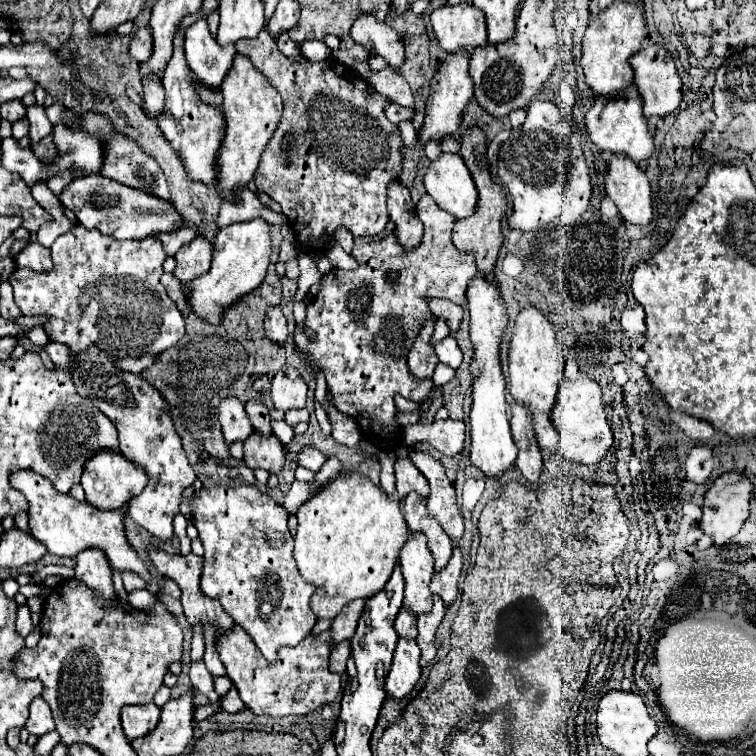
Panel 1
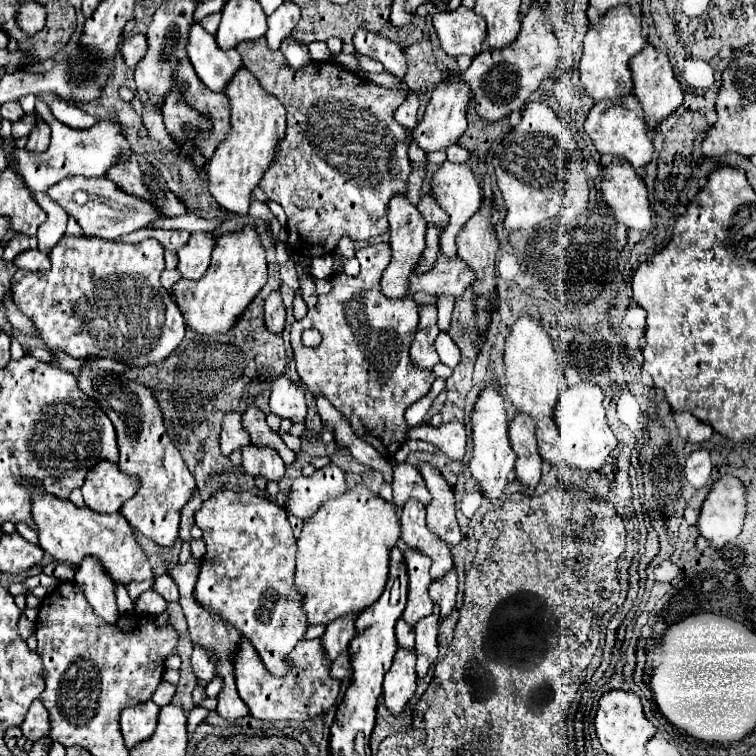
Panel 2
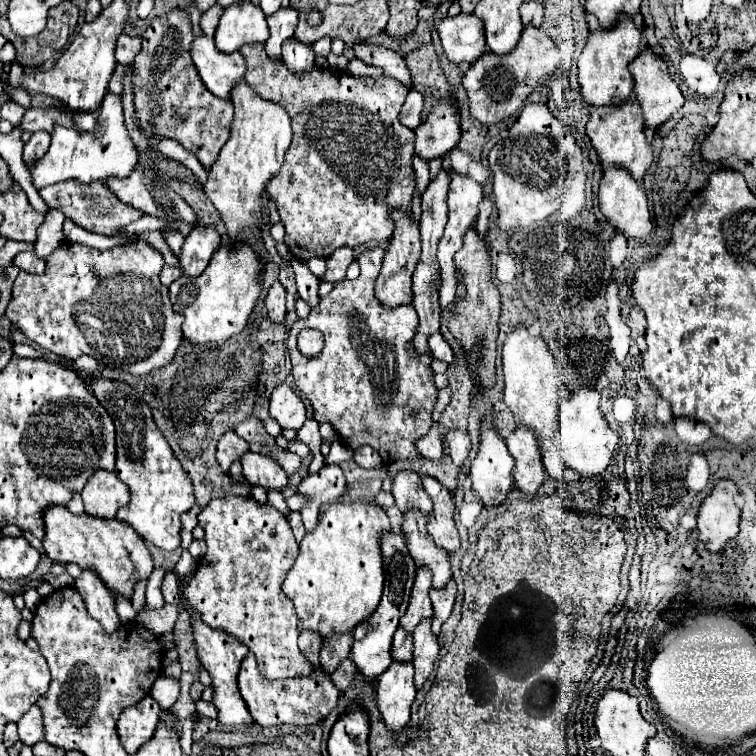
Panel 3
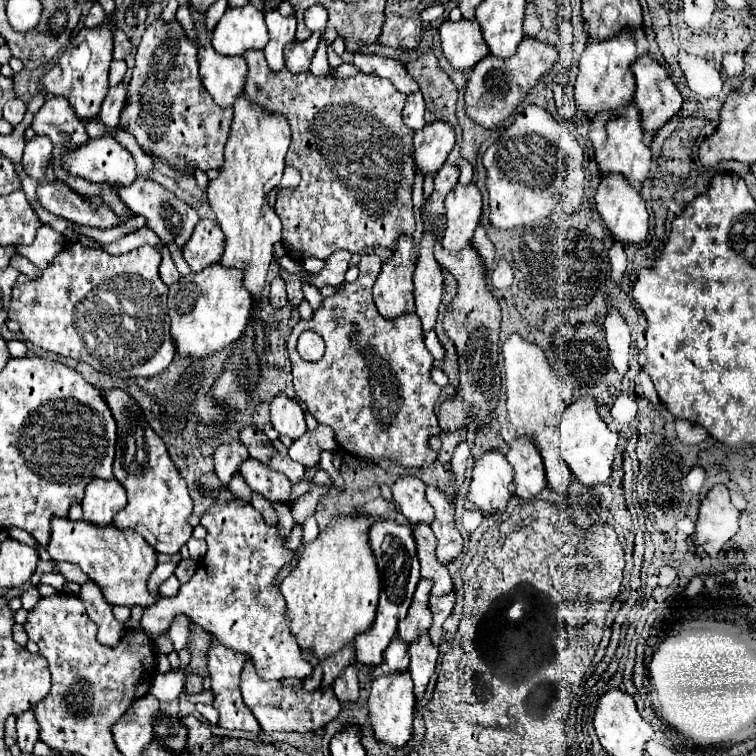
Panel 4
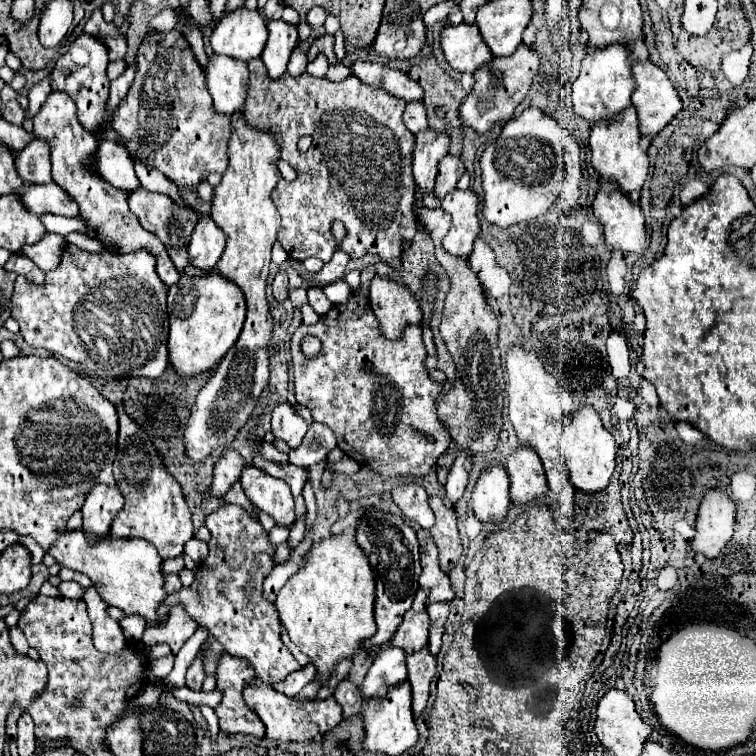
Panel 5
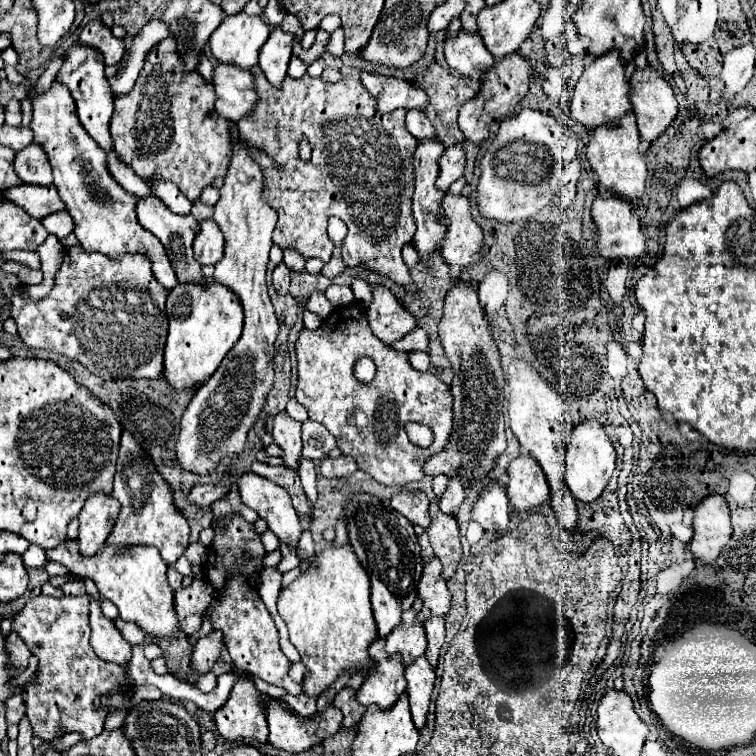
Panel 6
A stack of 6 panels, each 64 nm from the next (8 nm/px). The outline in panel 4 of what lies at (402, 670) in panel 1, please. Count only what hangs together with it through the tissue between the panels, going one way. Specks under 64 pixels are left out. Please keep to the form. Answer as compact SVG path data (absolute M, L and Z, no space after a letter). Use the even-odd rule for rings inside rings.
M408 672L382 676L372 682L372 690L368 698L368 716L370 716L370 724L376 740L390 744L394 748L406 746L414 736L412 714L414 714L414 692L412 692L412 678Z

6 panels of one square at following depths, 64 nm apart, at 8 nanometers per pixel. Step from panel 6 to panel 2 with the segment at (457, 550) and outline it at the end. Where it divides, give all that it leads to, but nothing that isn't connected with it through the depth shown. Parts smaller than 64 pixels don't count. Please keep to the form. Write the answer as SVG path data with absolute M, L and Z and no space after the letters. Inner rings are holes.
M420 464L420 474L426 482L426 488L432 494L432 502L426 508L428 512L428 528L446 544L456 546L462 540L458 522L456 522L456 510L454 510L454 492L446 484L444 476L436 472L430 464Z

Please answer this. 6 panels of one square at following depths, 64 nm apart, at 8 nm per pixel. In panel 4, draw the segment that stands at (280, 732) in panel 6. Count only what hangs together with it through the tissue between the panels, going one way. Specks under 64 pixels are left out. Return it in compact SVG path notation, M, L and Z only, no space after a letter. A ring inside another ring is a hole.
M252 660L244 666L242 672L242 696L244 696L244 704L250 708L250 712L256 716L256 720L262 726L262 732L272 734L272 732L298 732L298 734L306 734L306 732L316 732L318 728L324 728L328 722L332 722L338 714L340 714L340 702L336 700L332 688L328 690L316 690L316 692L306 692L304 688L300 688L298 692L292 688L282 686L280 682L264 682L260 680L260 676L256 674Z

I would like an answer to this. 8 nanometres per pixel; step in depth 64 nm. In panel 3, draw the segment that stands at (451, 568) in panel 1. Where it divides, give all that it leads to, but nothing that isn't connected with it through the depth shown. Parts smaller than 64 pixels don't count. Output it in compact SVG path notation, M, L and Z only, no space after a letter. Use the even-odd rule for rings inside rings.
M450 580L444 590L432 590L430 592L430 600L432 600L432 608L434 608L434 616L432 616L434 636L440 634L442 622L450 616L452 606L454 606L454 598L456 598L456 582L454 580Z

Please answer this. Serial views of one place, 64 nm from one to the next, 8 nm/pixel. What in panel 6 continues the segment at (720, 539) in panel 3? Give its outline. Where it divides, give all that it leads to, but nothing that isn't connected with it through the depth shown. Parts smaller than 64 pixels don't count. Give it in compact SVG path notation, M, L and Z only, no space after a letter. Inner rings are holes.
M706 496L694 508L694 538L690 552L704 564L712 564L732 536L730 510L722 496Z

